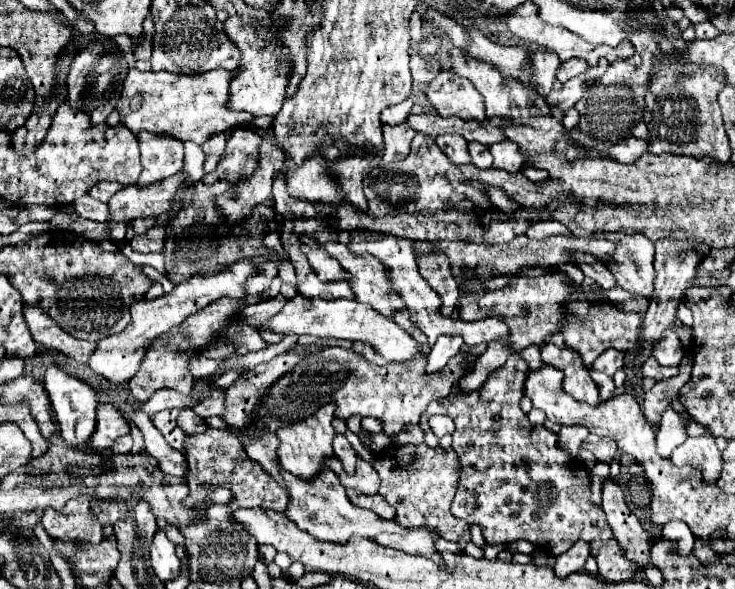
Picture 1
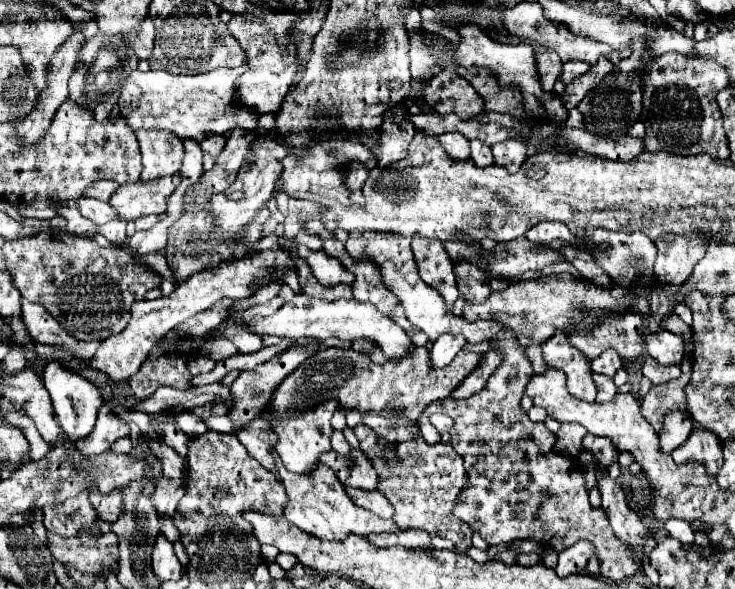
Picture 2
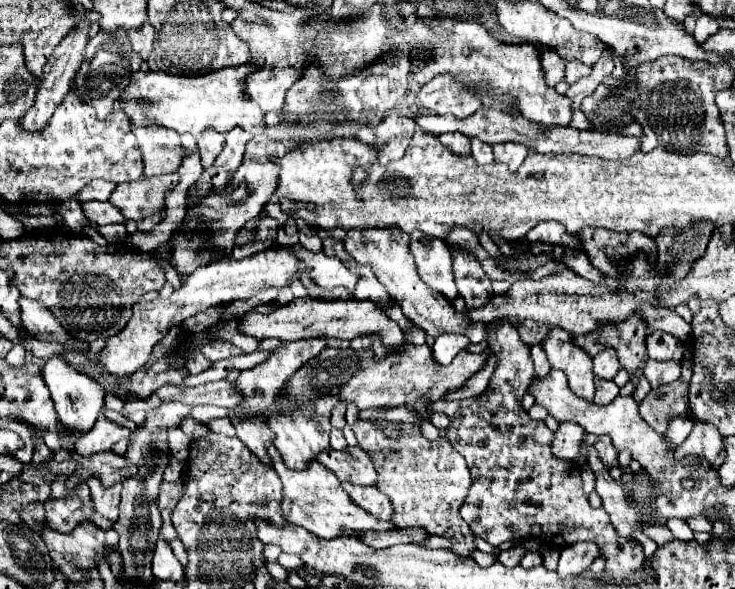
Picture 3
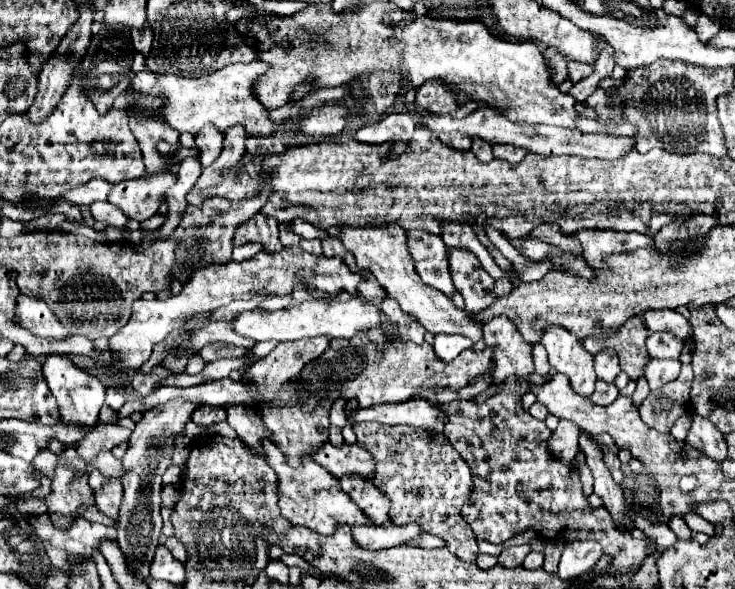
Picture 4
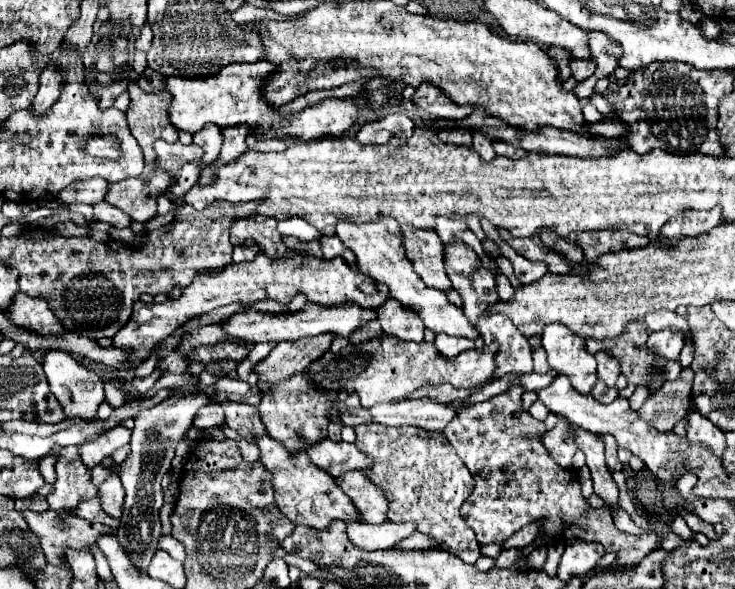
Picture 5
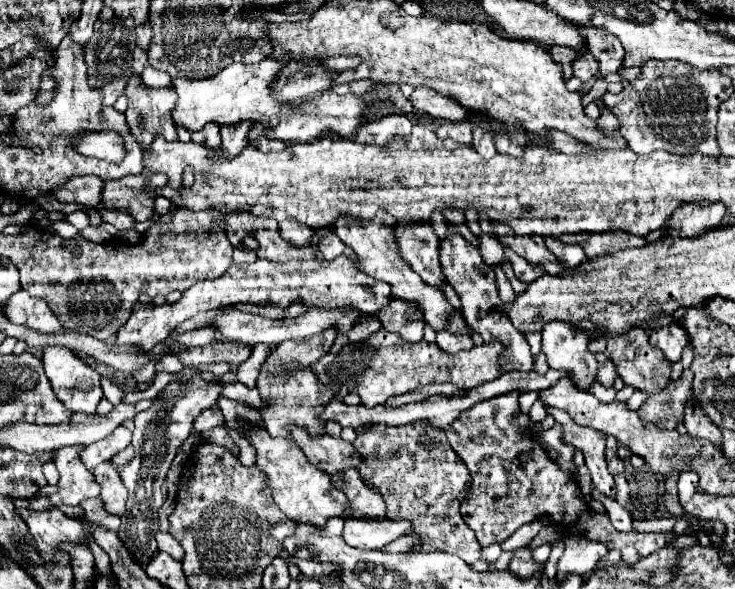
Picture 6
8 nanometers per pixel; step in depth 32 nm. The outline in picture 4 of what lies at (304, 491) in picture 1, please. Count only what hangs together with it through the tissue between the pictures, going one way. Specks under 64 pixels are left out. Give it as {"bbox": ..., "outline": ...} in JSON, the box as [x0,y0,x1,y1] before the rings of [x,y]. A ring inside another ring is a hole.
{"bbox":[262,440,372,534],"outline":[[[262,440],[262,454],[264,462],[276,472],[278,476],[278,506],[284,518],[288,518],[294,526],[306,526],[312,528],[314,532],[320,534],[332,534],[338,522],[344,522],[348,526],[352,524],[372,524],[364,520],[364,514],[352,500],[342,492],[338,480],[330,474],[324,472],[308,454],[302,456],[300,466],[290,466],[284,452],[272,442],[272,440]]]}

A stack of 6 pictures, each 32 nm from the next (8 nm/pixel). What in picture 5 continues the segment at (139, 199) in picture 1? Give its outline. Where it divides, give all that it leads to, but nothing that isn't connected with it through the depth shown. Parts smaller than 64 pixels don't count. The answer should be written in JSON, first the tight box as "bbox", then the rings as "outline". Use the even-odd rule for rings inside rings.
{"bbox":[105,172,170,222],"outline":[[[158,172],[158,184],[154,184],[154,176],[142,182],[142,178],[124,178],[120,182],[112,182],[108,186],[105,200],[108,204],[134,216],[138,222],[146,222],[156,216],[156,198],[170,186],[168,176]]]}

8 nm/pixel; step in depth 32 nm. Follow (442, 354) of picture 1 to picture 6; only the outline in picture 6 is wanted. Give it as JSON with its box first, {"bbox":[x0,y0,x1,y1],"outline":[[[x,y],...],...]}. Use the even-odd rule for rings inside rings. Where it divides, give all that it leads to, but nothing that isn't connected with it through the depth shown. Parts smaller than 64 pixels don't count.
{"bbox":[436,330,474,354],"outline":[[[440,330],[438,332],[438,336],[436,336],[436,344],[444,350],[444,352],[448,352],[448,354],[456,354],[456,352],[460,352],[460,350],[470,350],[472,346],[474,346],[474,342],[472,342],[472,338],[468,336],[468,334],[452,334],[452,332],[448,332],[448,330]]]}

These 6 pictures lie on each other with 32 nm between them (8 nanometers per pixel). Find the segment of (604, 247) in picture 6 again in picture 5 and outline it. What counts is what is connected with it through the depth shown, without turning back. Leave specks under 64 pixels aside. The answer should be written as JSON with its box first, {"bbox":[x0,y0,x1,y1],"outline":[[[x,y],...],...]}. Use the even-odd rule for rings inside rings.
{"bbox":[566,232,650,262],"outline":[[[576,232],[570,234],[566,240],[578,242],[584,248],[584,256],[586,260],[594,262],[598,256],[602,254],[610,254],[610,252],[618,252],[624,248],[636,248],[636,246],[646,246],[650,244],[648,238],[638,236],[638,234],[630,234],[630,232]]]}

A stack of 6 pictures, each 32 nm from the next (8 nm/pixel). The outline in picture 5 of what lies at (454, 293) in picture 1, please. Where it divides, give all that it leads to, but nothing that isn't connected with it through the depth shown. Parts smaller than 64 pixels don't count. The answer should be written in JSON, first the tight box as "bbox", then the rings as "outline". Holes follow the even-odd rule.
{"bbox":[400,226,450,290],"outline":[[[400,226],[404,234],[404,250],[408,260],[414,266],[414,272],[434,288],[450,290],[450,280],[444,272],[444,244],[438,234],[430,228],[414,228],[414,226]]]}

